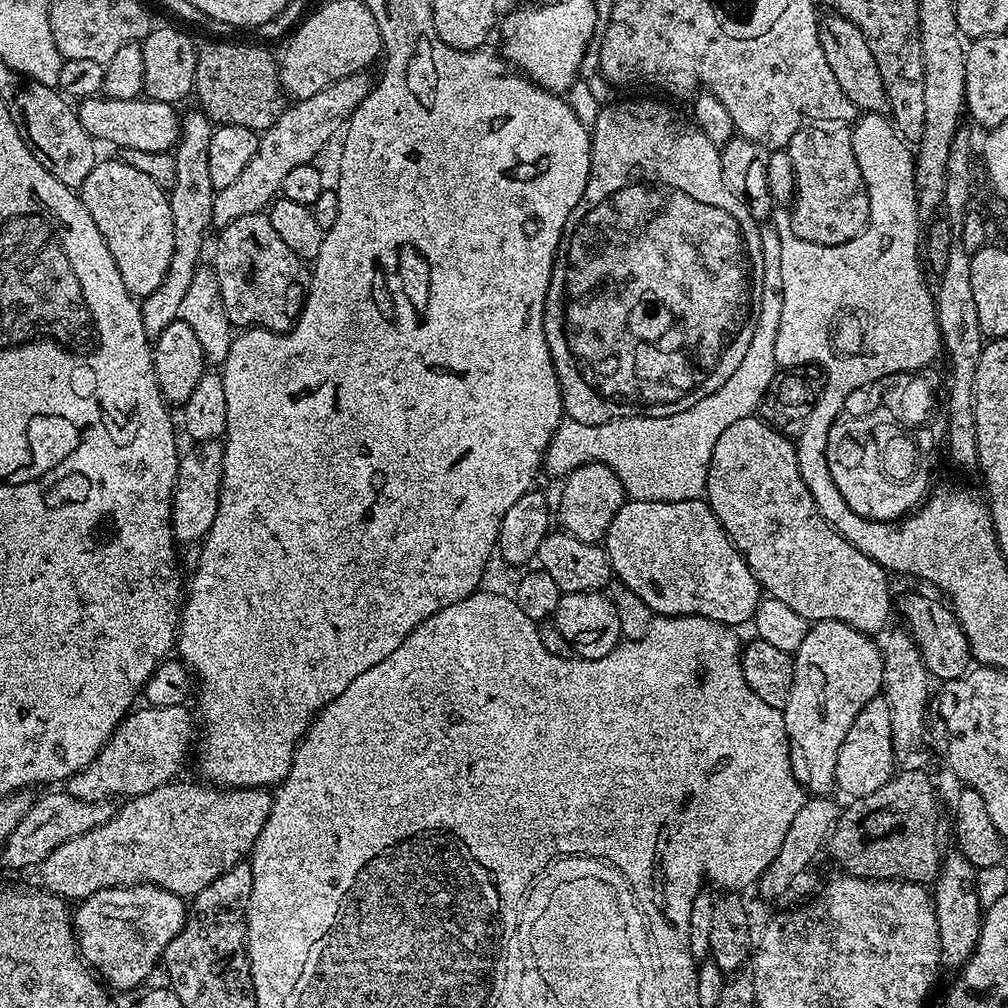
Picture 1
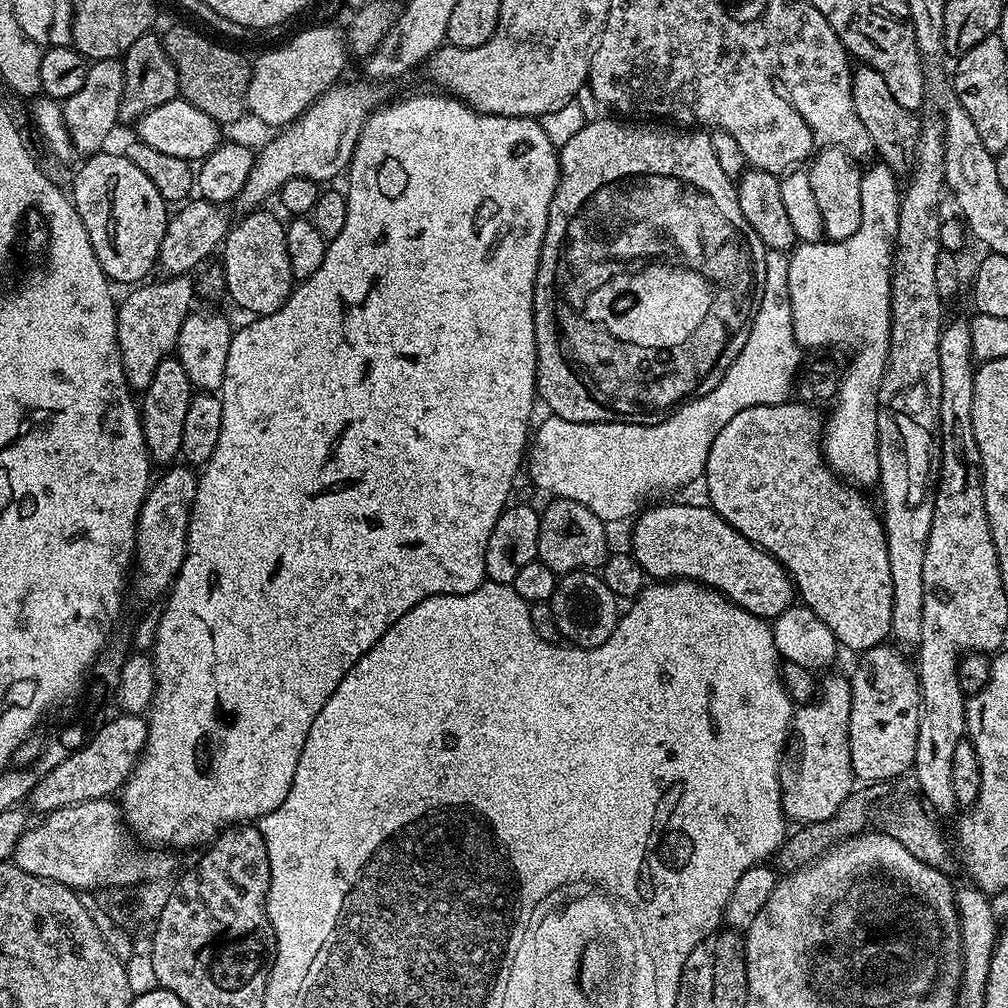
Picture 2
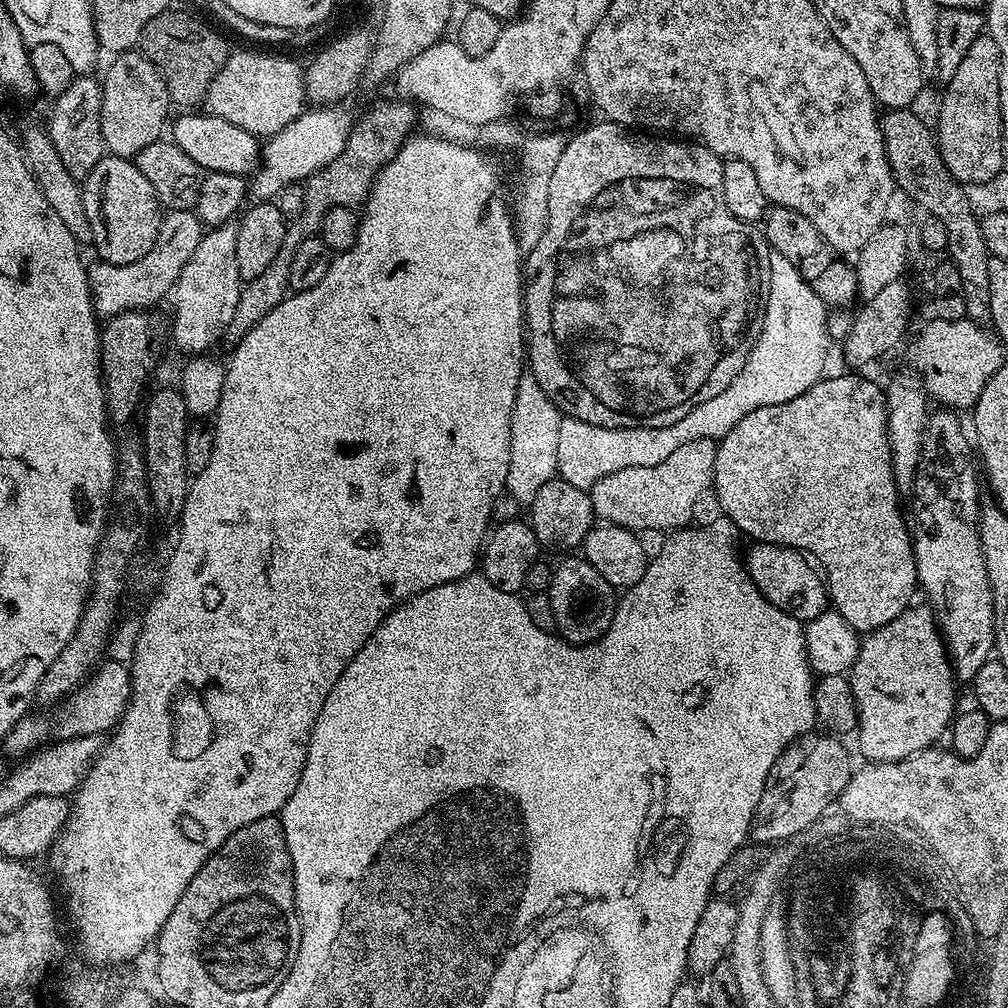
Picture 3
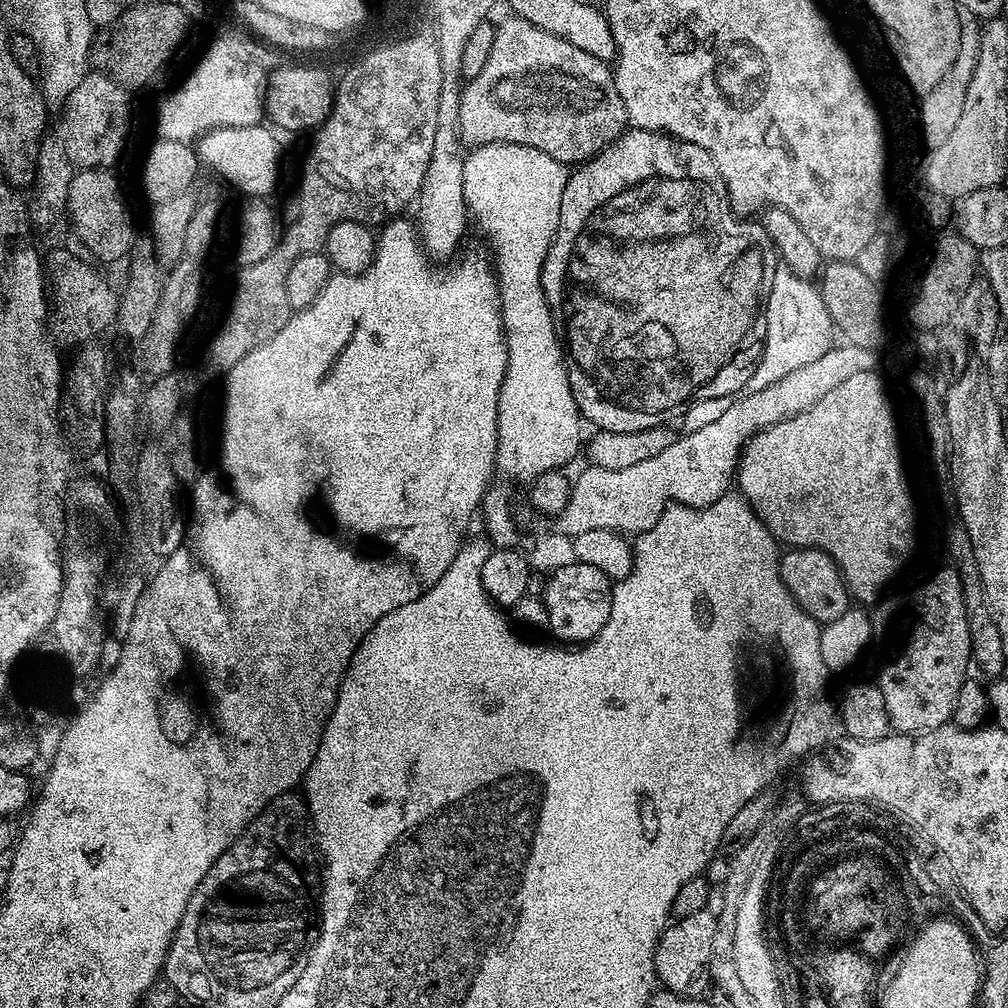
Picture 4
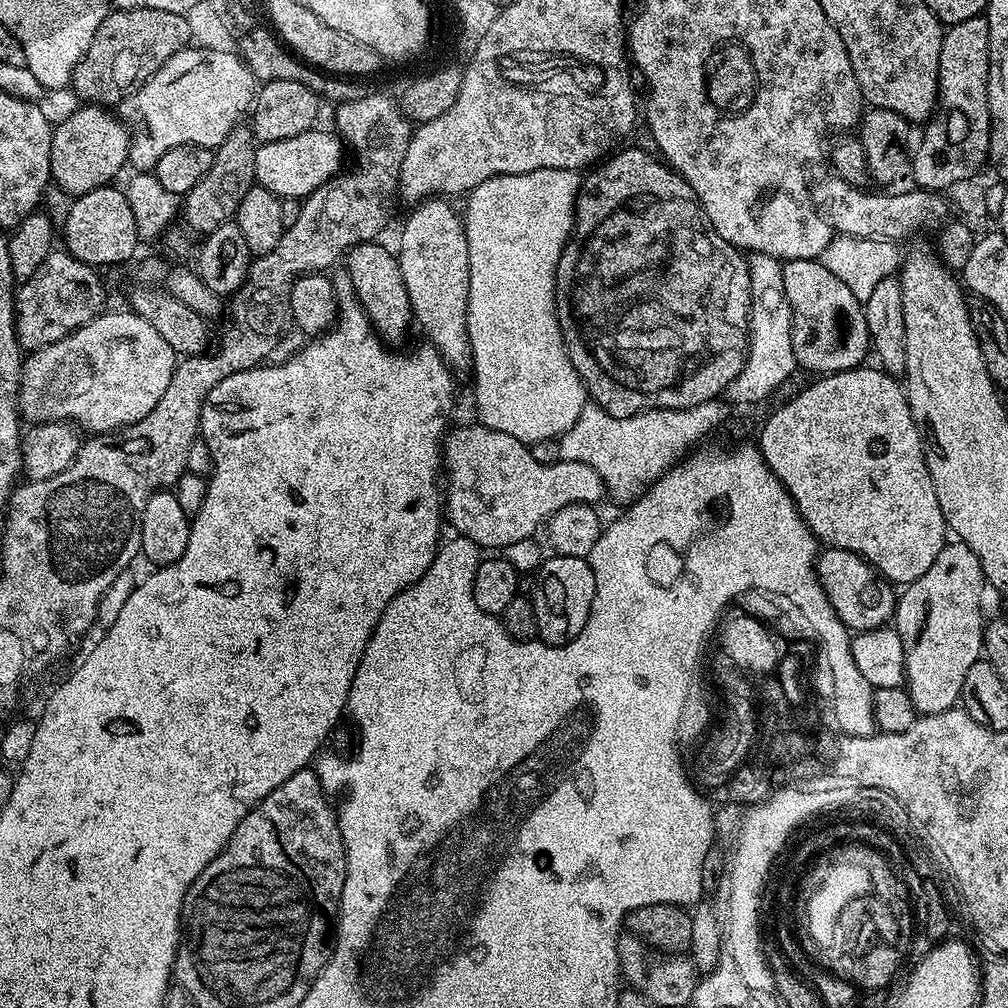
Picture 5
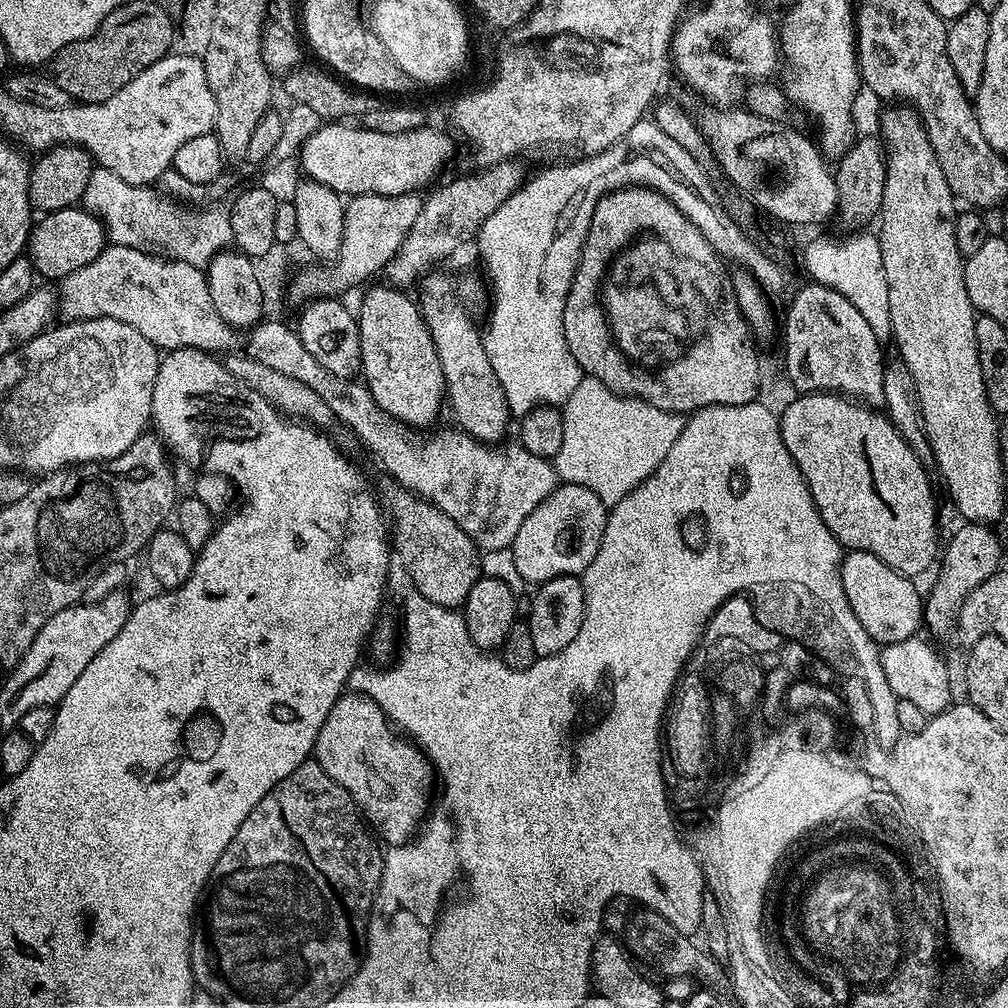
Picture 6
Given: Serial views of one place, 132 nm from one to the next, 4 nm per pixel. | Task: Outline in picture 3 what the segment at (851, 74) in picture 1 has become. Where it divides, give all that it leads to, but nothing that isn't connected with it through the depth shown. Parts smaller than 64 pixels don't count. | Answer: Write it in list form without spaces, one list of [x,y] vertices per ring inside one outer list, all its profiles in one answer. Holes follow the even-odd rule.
[[[893,108],[885,111],[880,121],[880,132],[884,136],[884,149],[886,150],[886,158],[890,162],[895,187],[899,191],[901,188],[906,195],[922,206],[927,215],[940,218],[944,227],[946,227],[947,244],[945,251],[950,263],[955,266],[958,275],[961,276],[962,290],[960,293],[966,307],[966,318],[976,323],[989,323],[991,321],[989,262],[992,258],[985,244],[983,225],[979,217],[976,218],[972,202],[967,194],[969,191],[965,188],[965,185],[954,179],[946,168],[940,154],[940,148],[936,145],[933,129],[929,125],[927,128],[912,113],[912,110]]]

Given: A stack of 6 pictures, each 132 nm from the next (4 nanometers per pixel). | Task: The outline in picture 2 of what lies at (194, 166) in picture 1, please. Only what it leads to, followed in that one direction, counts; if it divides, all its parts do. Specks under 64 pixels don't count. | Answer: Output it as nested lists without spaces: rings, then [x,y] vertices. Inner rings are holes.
[[[165,275],[164,280],[153,279],[151,282],[141,283],[139,286],[133,287],[132,292],[123,301],[119,301],[116,309],[116,325],[118,326],[118,346],[122,354],[122,362],[124,363],[124,373],[128,379],[128,384],[134,390],[143,390],[150,386],[150,382],[154,378],[154,370],[158,370],[158,366],[163,360],[169,359],[176,351],[176,343],[178,342],[178,330],[182,330],[182,322],[186,322],[188,313],[193,311],[192,304],[192,288],[194,292],[194,280],[191,275],[182,276]]]

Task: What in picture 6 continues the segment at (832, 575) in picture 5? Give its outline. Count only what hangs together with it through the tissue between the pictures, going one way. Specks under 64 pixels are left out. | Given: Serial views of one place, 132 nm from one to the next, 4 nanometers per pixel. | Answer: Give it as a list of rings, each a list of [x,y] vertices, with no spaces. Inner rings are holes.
[[[855,550],[841,559],[840,573],[842,588],[846,590],[846,600],[850,602],[850,610],[854,610],[854,618],[862,622],[862,630],[866,630],[877,645],[906,642],[921,631],[925,597],[916,589],[915,579],[886,566],[886,562],[882,562],[882,558],[874,558],[874,554]]]

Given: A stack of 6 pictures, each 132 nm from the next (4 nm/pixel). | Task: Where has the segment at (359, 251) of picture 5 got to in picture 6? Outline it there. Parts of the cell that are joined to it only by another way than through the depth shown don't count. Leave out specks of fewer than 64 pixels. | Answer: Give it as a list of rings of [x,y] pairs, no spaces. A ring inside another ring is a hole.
[[[387,282],[375,284],[373,283],[371,285],[373,288],[361,298],[360,312],[358,308],[363,383],[367,384],[370,394],[374,394],[374,402],[378,402],[378,406],[382,406],[386,414],[417,430],[431,429],[437,423],[435,420],[439,418],[440,411],[445,411],[446,408],[442,362],[438,362],[438,350],[434,346],[434,338],[420,312],[419,303],[413,297],[411,300],[407,291],[394,288]]]

